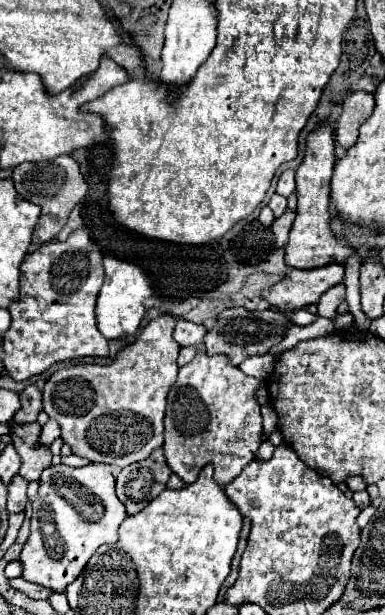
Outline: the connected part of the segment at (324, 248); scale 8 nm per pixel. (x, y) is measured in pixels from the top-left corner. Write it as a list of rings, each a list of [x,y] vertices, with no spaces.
[[[321,124],[315,132],[309,134],[307,138],[307,154],[303,164],[297,168],[297,218],[289,234],[289,244],[285,248],[285,262],[291,268],[301,268],[301,270],[311,270],[327,264],[343,264],[343,260],[351,254],[351,248],[345,240],[337,238],[331,232],[331,174],[335,166],[335,144],[333,144],[333,134],[327,124]]]

